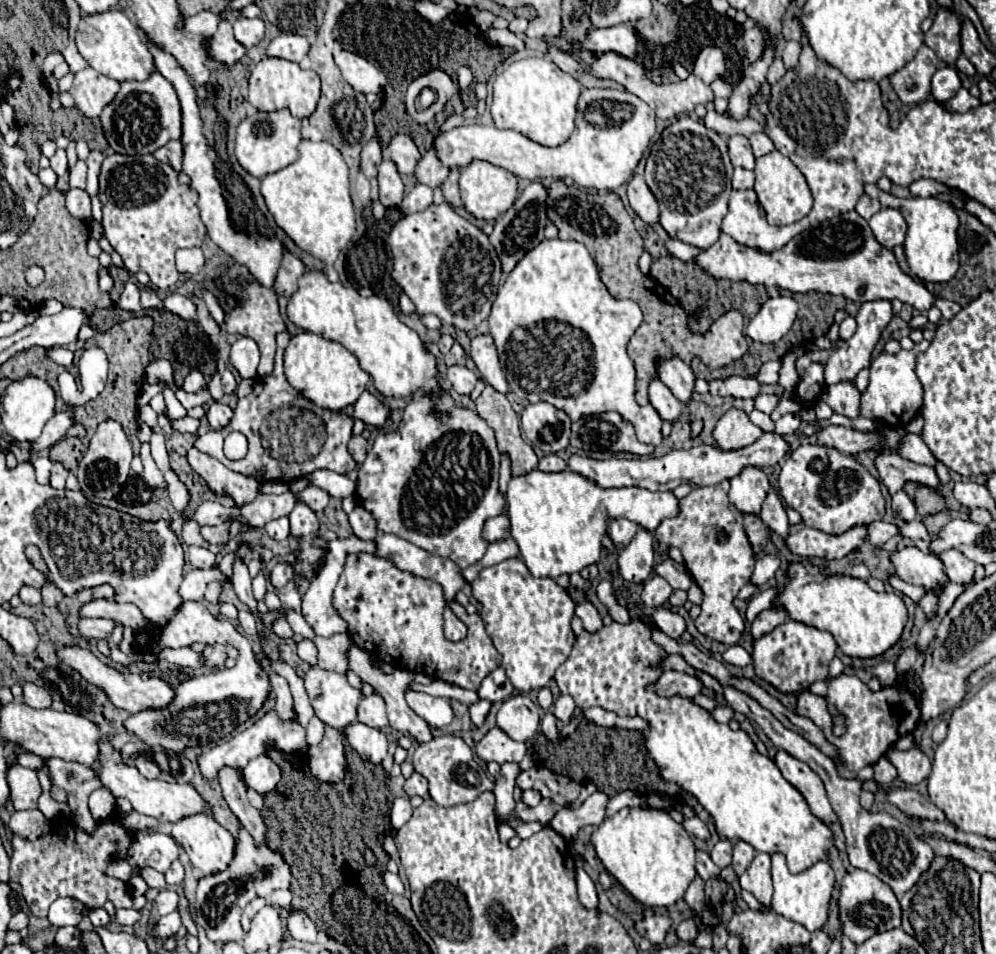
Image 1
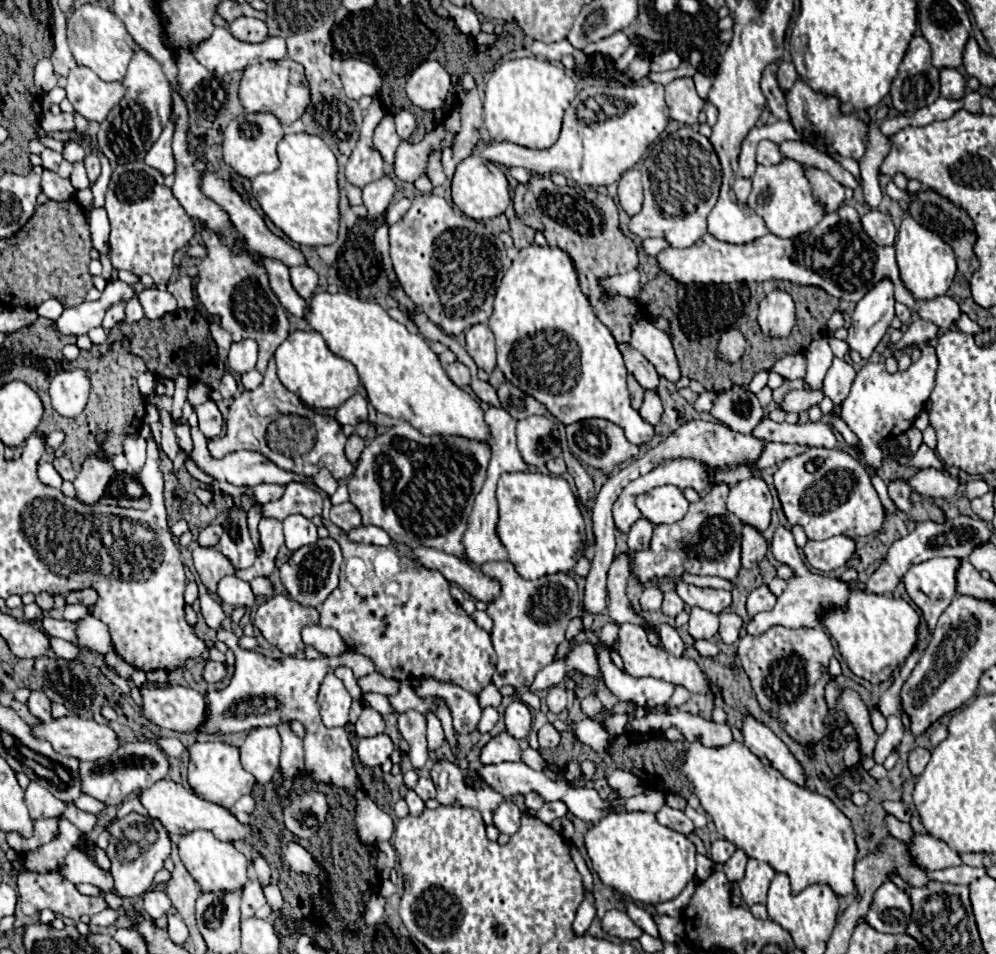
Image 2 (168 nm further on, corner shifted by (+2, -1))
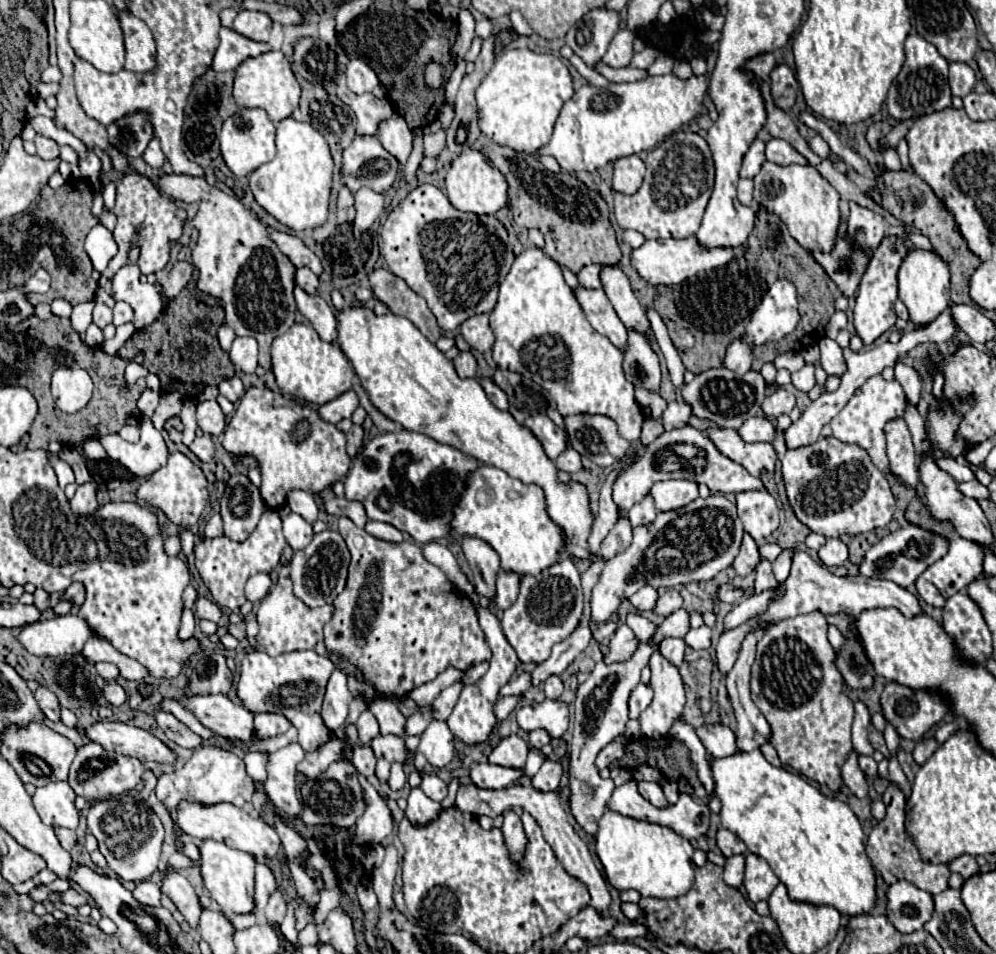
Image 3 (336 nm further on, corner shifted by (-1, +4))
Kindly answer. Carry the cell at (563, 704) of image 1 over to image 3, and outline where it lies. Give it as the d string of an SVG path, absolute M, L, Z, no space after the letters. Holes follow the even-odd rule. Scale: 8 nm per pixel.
M549 677L547 681L545 681L545 695L547 695L547 699L559 699L561 697L561 693L563 693L563 681L559 679L559 677Z

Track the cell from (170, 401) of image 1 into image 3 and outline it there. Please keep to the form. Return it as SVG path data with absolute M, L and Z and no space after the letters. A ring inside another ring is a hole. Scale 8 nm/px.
M293 489L287 493L287 505L291 507L293 513L301 515L305 521L313 523L317 519L317 503L315 503L315 497L307 491L299 491L299 489Z

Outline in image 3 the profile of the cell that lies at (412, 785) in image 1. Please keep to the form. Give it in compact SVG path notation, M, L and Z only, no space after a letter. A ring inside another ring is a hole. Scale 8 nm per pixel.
M423 775L421 789L433 801L443 801L447 795L447 785L437 775Z

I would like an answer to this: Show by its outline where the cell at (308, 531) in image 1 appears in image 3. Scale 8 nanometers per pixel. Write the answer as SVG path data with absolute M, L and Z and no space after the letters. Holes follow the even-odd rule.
M289 513L285 519L283 519L283 533L285 533L285 539L287 543L293 547L293 549L303 549L311 543L313 539L313 527L311 523L307 523L301 515L297 513Z

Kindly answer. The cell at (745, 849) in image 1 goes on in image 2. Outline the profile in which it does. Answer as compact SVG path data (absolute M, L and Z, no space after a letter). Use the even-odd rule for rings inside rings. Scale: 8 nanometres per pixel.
M736 850L734 856L724 864L724 874L730 882L740 882L744 878L744 870L746 870L746 862L748 856L744 850Z

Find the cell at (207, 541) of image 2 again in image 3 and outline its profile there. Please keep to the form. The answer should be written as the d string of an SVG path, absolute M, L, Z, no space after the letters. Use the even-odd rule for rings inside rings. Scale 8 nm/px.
M217 513L217 515L213 515L209 521L207 521L207 525L205 525L205 531L203 531L203 535L207 537L207 539L213 539L213 537L219 537L219 535L223 535L223 525L221 525L221 515Z

